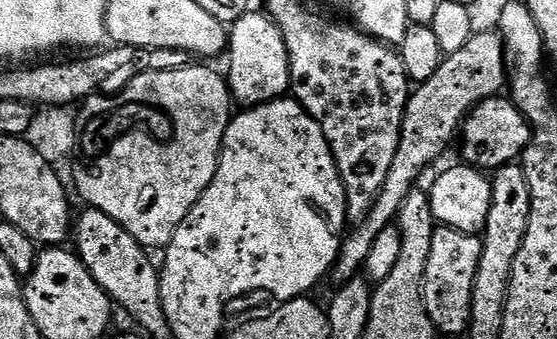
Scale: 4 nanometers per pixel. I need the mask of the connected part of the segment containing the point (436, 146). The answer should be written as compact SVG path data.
M476 30L457 53L446 56L443 64L429 77L429 81L418 84L408 94L407 108L403 114L401 137L397 145L397 153L393 157L393 165L389 165L389 177L385 177L385 185L379 190L375 198L373 209L354 228L355 232L344 238L339 249L339 258L335 260L333 279L342 285L358 276L366 268L367 258L373 249L373 241L377 241L377 233L381 229L392 226L398 220L399 210L409 197L409 193L416 190L419 174L430 163L435 163L447 151L451 142L456 142L460 134L464 119L471 114L471 110L484 103L486 99L496 98L499 91L504 90L507 83L507 62L503 52L503 38L498 30Z

